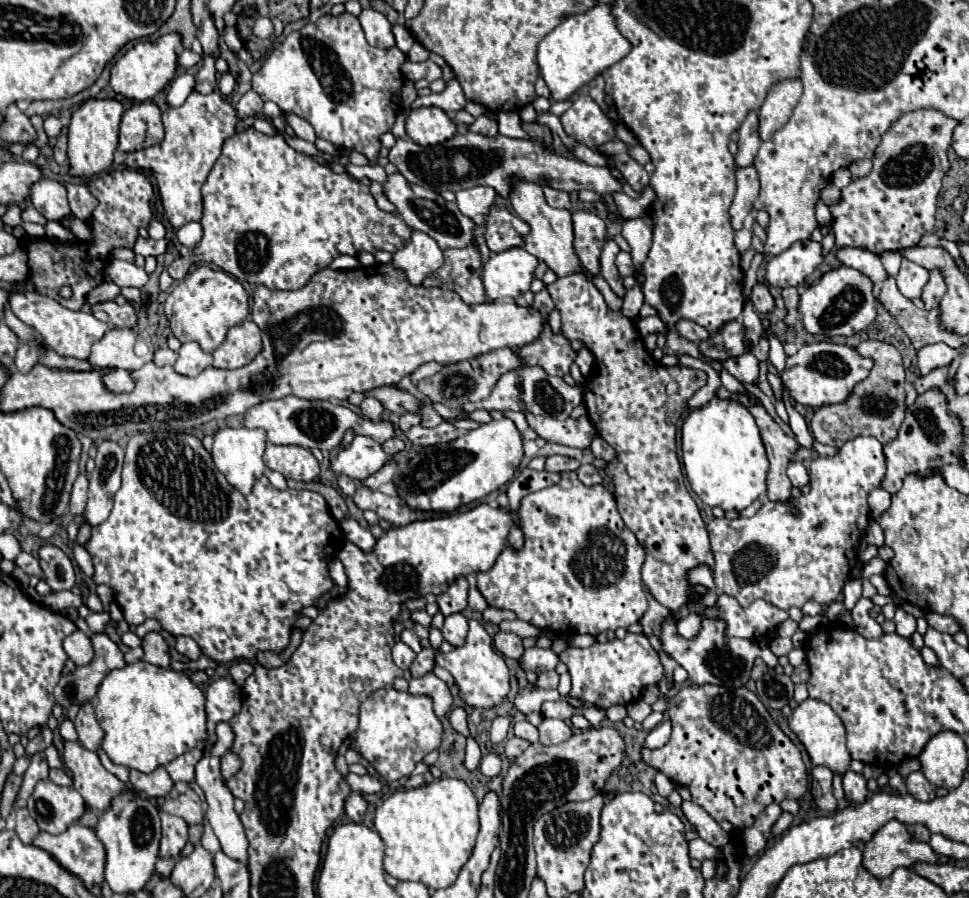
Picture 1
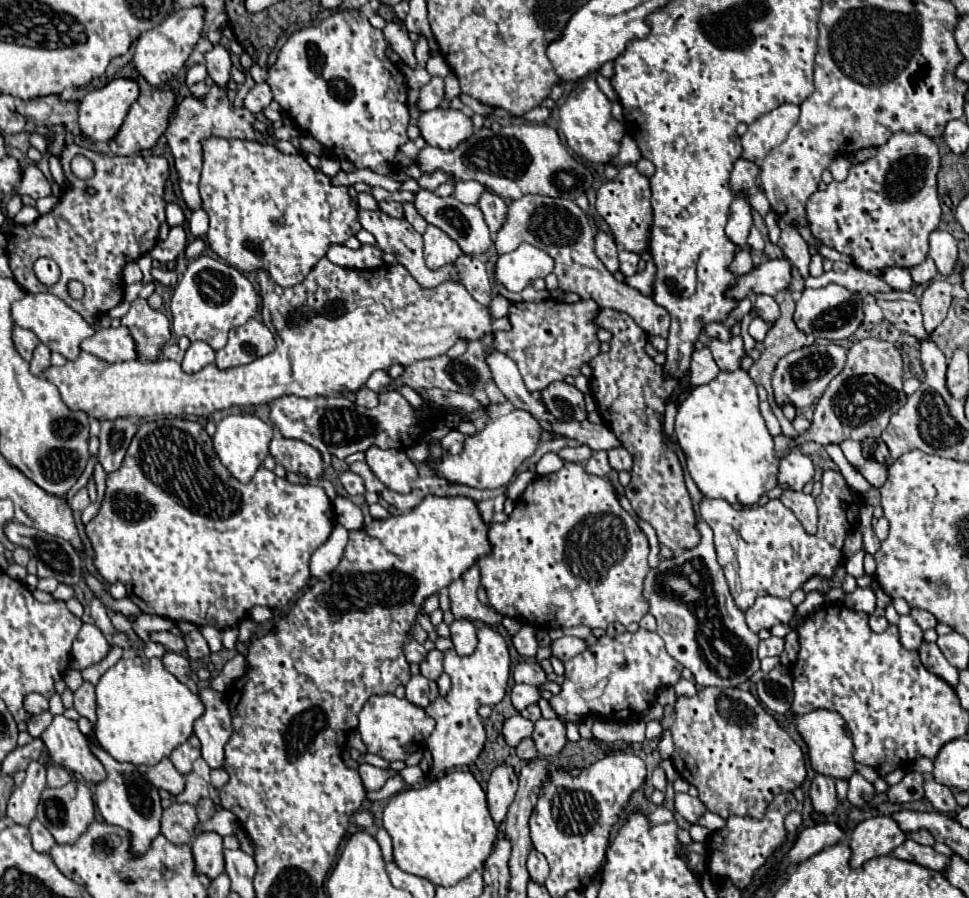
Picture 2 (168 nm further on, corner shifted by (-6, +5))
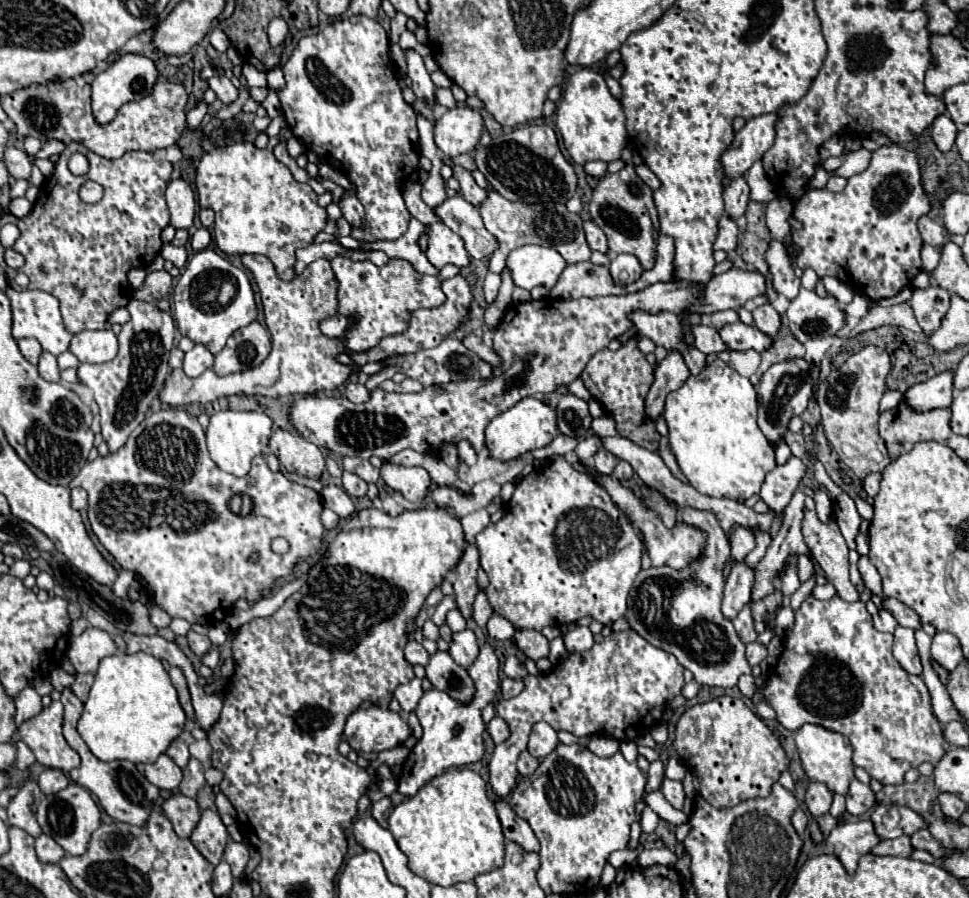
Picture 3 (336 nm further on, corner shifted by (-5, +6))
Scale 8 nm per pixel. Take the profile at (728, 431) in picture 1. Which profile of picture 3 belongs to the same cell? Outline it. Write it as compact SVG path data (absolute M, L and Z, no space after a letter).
M721 358L713 360L699 376L689 376L679 390L667 396L663 418L669 428L671 452L689 484L701 494L733 500L751 498L759 494L765 474L777 466L773 448L757 426L757 394L753 384L729 368Z

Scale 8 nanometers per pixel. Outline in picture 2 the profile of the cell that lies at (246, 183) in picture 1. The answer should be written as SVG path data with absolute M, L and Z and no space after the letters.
M206 139L200 195L202 209L210 217L208 247L242 273L268 271L280 287L302 283L312 267L328 253L330 245L344 245L362 229L358 203L346 185L332 185L332 179L320 169L310 167L302 155L284 155L274 145L262 145L250 139Z

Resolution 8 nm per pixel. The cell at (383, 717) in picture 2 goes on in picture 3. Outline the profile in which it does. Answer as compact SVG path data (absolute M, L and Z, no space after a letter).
M361 708L345 722L345 740L357 752L383 752L399 746L411 728L407 722L389 708Z

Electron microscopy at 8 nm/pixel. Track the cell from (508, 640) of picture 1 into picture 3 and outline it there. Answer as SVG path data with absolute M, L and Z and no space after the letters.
M517 630L515 642L517 642L519 650L531 660L549 656L549 640L537 630Z

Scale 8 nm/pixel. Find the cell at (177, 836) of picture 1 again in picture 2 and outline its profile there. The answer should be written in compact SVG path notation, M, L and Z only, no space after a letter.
M172 803L162 815L162 835L174 845L190 843L196 823L198 817L194 807L188 803Z

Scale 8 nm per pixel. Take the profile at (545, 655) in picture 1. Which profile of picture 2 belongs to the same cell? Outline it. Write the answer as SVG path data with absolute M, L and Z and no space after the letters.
M560 637L550 643L552 657L556 657L560 661L568 661L584 649L586 649L586 643L584 643L584 639L578 639L578 637Z

